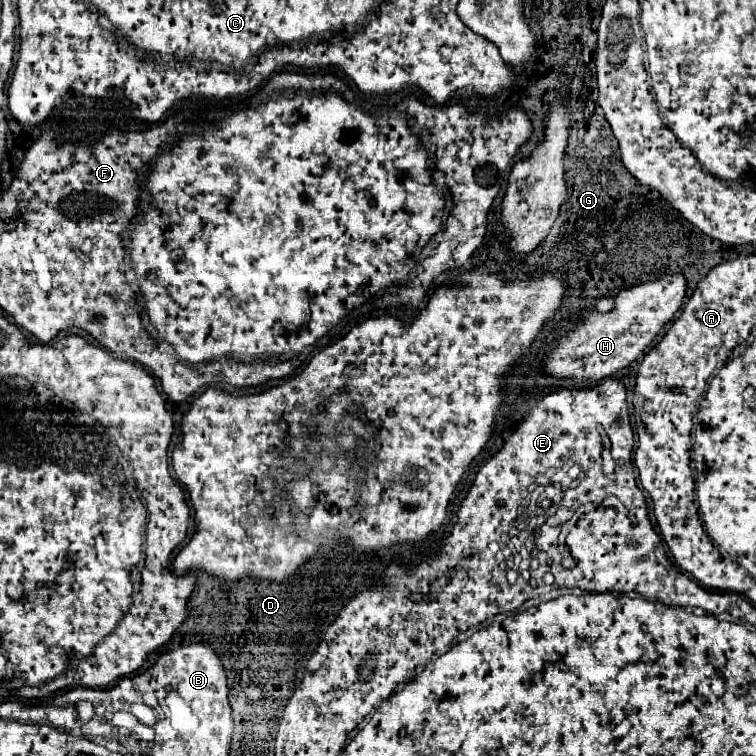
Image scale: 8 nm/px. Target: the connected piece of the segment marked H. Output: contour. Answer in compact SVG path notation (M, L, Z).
M667 275L659 281L649 281L619 291L611 311L587 313L575 331L555 343L555 349L547 355L547 373L555 377L573 377L579 381L599 381L627 367L649 347L663 325L673 319L675 311L681 307L685 289L687 285L683 275Z

